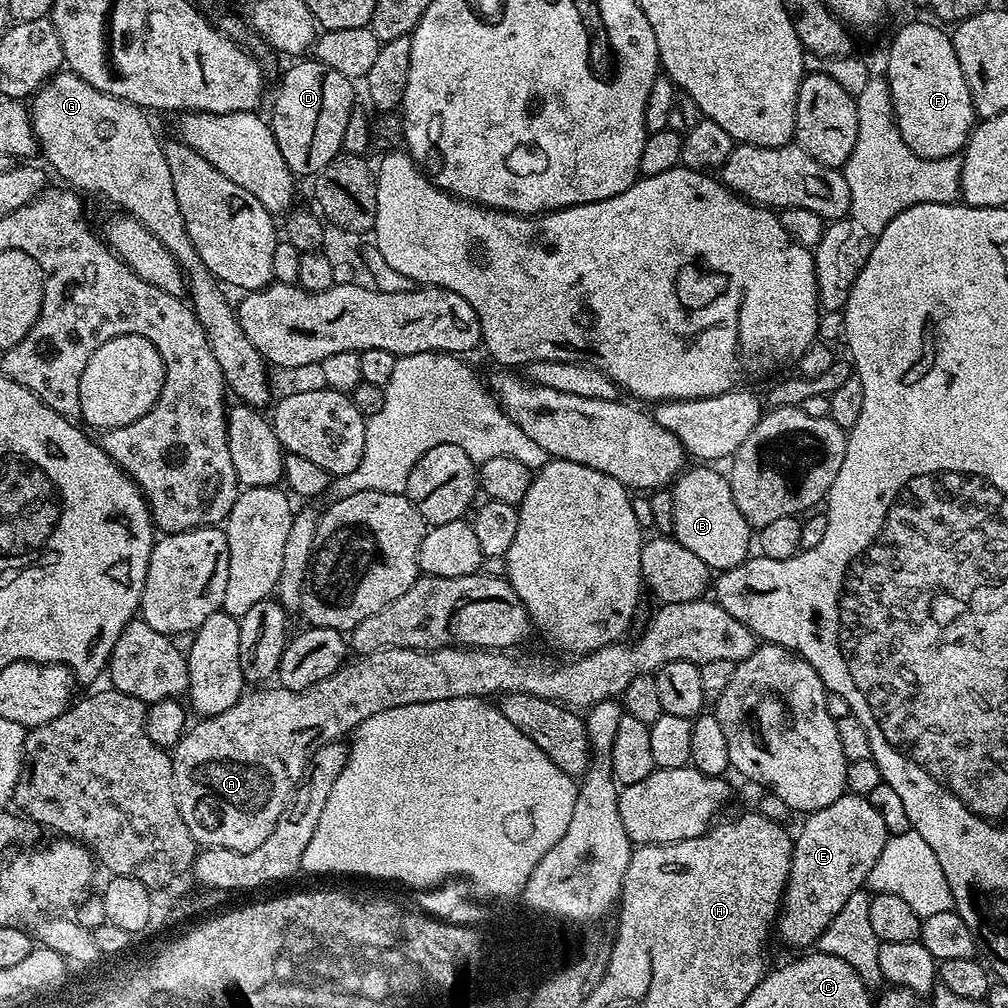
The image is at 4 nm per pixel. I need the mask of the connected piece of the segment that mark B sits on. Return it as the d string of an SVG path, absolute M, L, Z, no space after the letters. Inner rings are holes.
M712 466L689 467L676 477L670 491L673 498L673 530L674 539L686 550L691 550L697 558L706 562L709 570L723 570L738 566L747 560L754 548L754 529L746 522L742 510L738 510L738 502L734 502L732 482L727 475L715 472Z

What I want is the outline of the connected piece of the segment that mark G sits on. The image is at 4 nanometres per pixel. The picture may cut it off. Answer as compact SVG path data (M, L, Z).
M67 70L51 76L37 90L31 97L30 111L39 151L48 159L47 167L52 167L65 185L80 194L93 192L96 196L105 196L120 207L117 209L121 213L142 222L142 226L174 254L186 275L190 307L210 342L210 350L214 350L214 359L224 372L225 385L231 395L232 392L236 395L237 401L257 410L263 409L263 404L273 399L268 389L269 365L264 356L258 354L254 342L246 338L246 330L242 330L240 319L236 317L236 308L228 305L220 282L210 274L202 258L198 258L198 250L194 250L194 242L190 242L174 194L174 178L170 178L170 166L166 166L164 146L148 121L149 113L137 104L90 86L90 82Z

